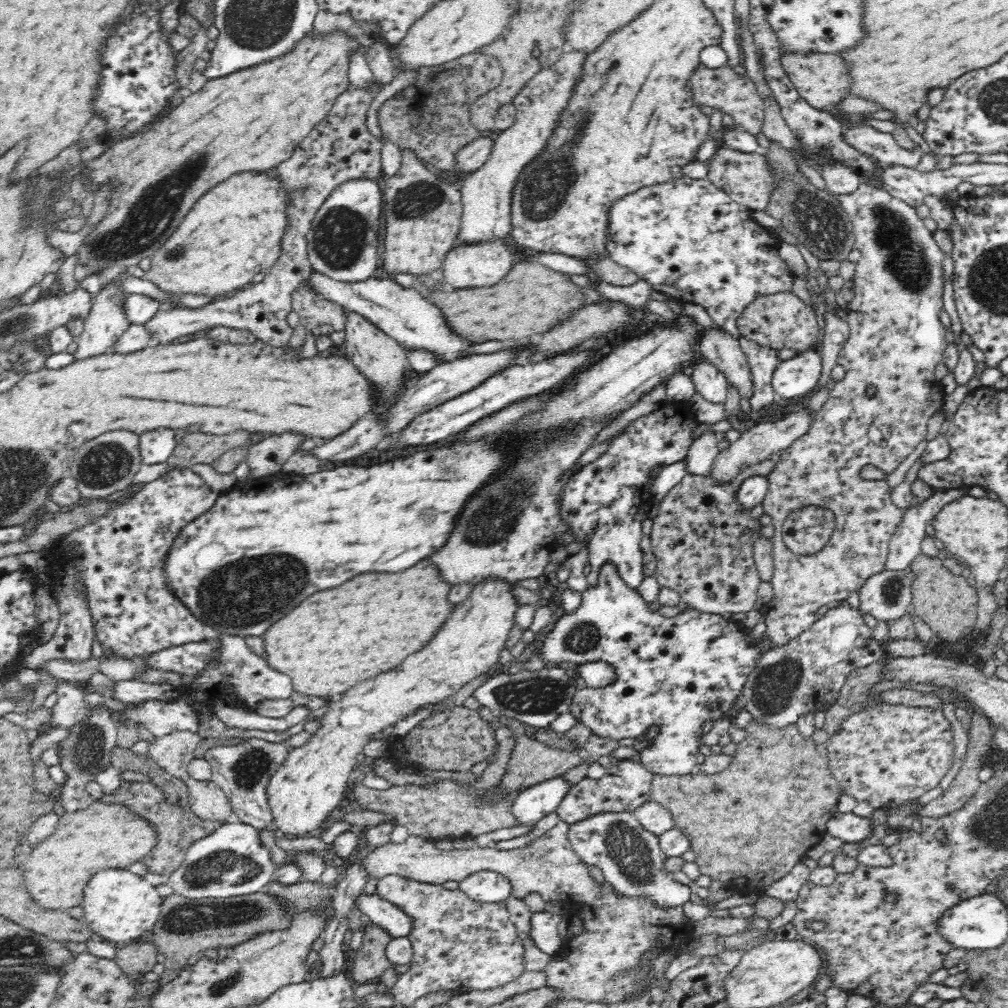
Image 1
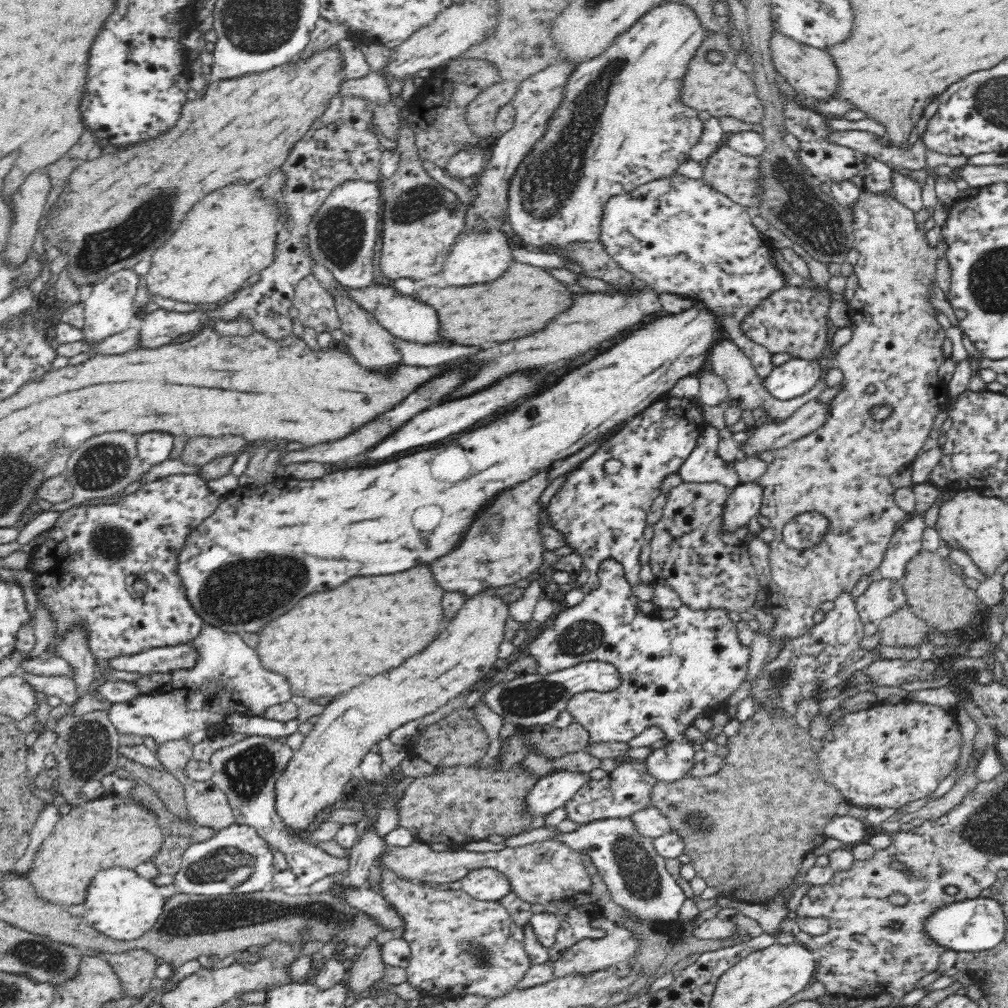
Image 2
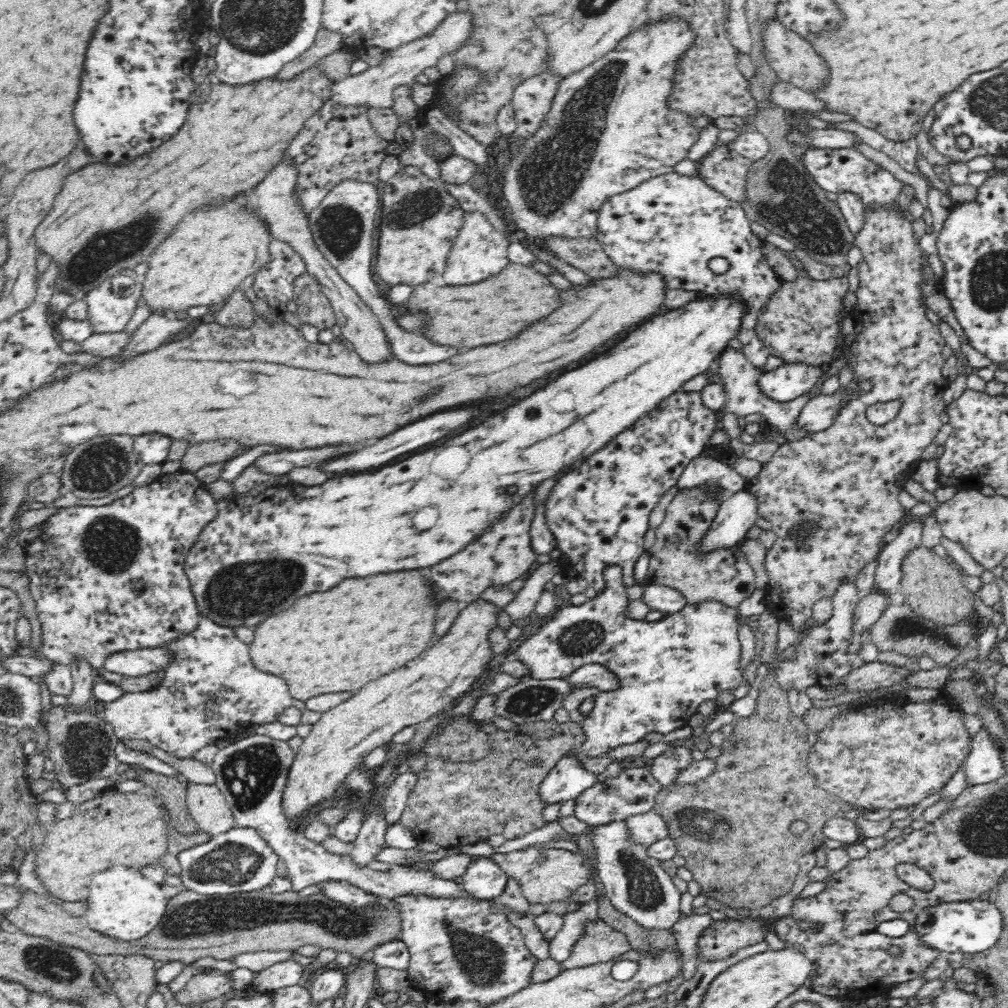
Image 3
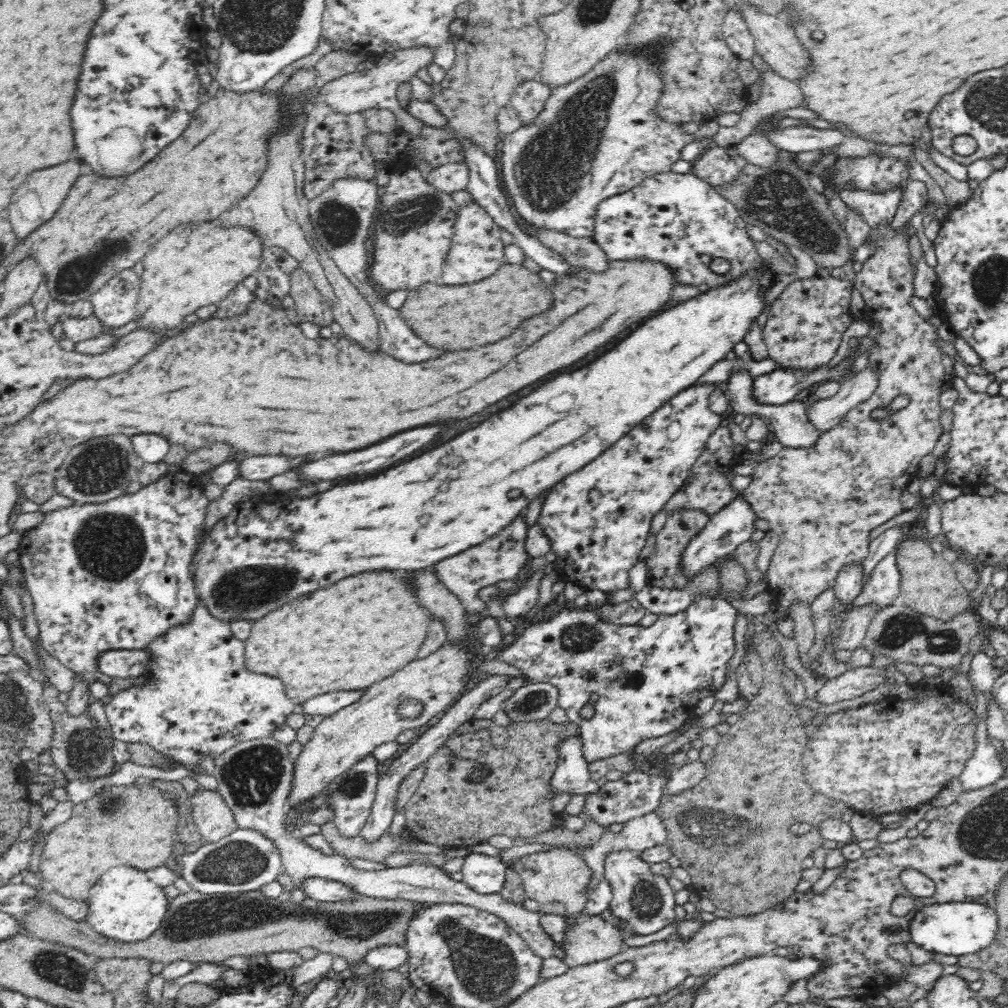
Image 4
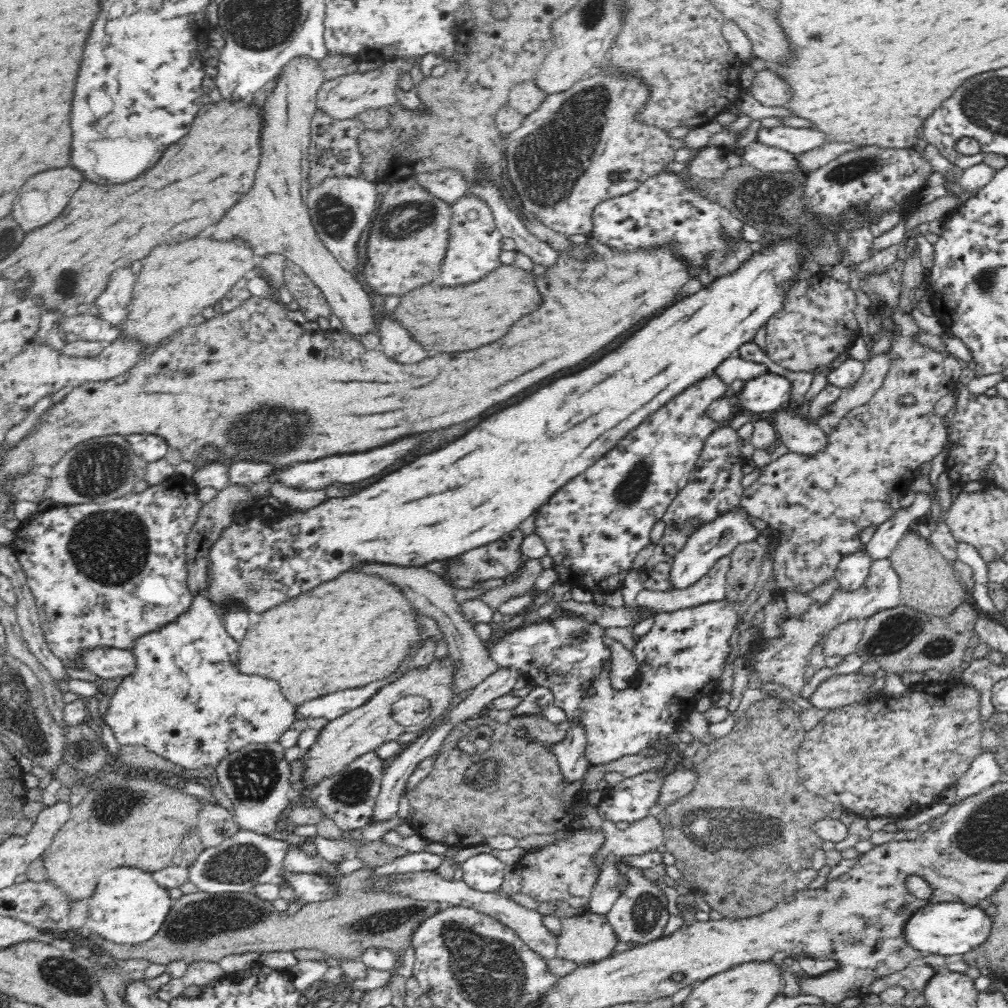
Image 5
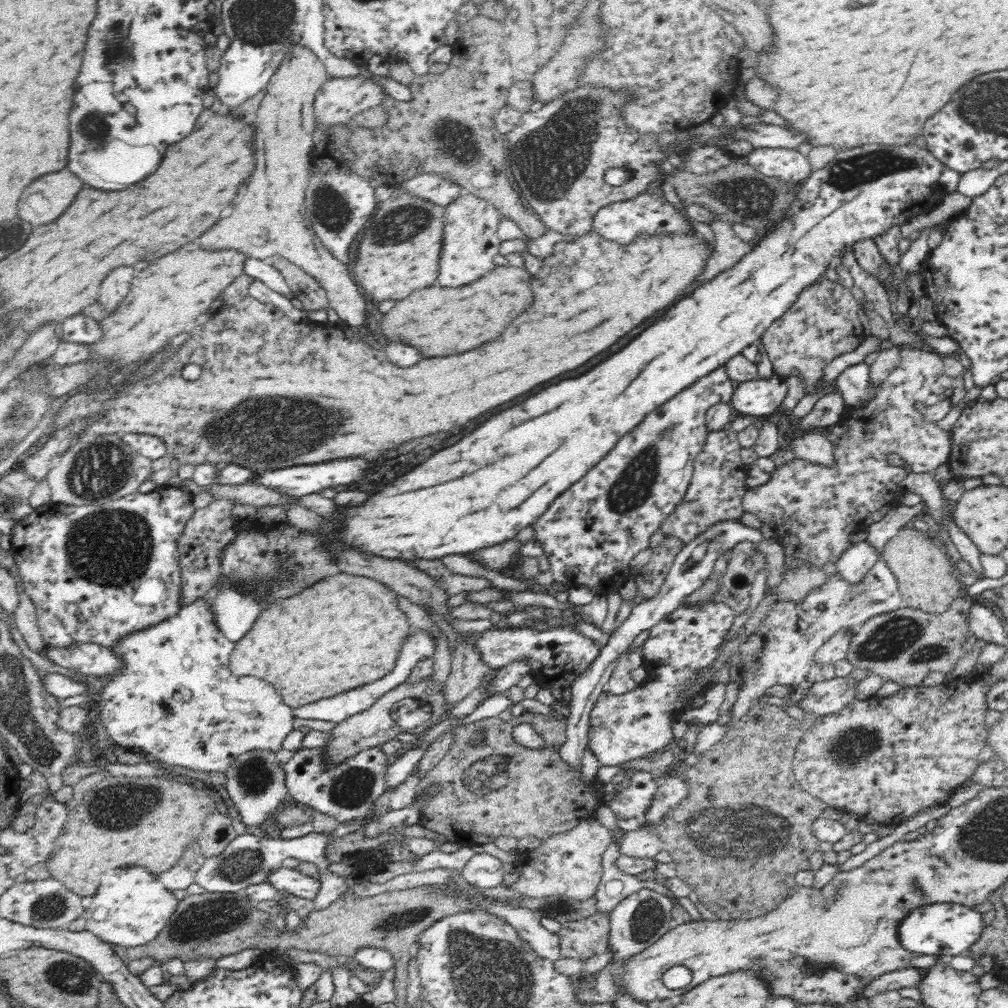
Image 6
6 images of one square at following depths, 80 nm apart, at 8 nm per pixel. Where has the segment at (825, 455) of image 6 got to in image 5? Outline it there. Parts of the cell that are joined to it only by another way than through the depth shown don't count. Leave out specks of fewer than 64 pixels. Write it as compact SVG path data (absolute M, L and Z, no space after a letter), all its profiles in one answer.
M796 406L788 411L774 411L772 423L780 434L780 442L796 454L811 457L827 447L827 434L812 419L800 416Z

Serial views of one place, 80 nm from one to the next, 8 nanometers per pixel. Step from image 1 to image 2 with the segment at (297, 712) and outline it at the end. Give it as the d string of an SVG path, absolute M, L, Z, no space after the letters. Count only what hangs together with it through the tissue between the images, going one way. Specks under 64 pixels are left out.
M233 712L225 718L223 727L229 732L239 732L248 737L258 735L276 739L296 733L298 724L298 719L279 722L265 717L246 717Z

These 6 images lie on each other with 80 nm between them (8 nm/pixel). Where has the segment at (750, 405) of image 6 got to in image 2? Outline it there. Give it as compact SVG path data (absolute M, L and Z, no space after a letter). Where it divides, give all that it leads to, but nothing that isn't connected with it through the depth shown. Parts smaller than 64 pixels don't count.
M791 358L774 367L761 382L774 398L792 400L812 390L816 382L824 377L825 370L825 364L818 361Z

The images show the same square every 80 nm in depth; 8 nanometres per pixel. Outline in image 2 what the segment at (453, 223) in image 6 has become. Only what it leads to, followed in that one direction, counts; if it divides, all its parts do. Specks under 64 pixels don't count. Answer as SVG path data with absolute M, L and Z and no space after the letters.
M468 226L457 236L457 241L446 257L442 271L450 286L470 286L470 284L482 284L500 278L510 264L512 264L511 248L502 231L498 228L474 230Z

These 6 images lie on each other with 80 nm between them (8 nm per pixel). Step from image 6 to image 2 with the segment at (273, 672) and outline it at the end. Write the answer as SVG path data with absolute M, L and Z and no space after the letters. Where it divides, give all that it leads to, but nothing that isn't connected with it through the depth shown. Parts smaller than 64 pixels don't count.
M416 566L402 574L390 576L350 578L336 590L301 598L286 616L280 616L258 630L254 651L262 667L288 680L293 695L308 699L341 696L359 687L368 676L396 668L407 658L422 652L444 628L444 595L445 591L437 586L426 566Z

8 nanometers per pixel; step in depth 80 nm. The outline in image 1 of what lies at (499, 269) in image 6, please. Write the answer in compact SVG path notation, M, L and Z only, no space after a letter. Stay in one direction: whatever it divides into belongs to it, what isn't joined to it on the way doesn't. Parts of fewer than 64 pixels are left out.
M536 262L514 264L502 282L490 288L440 292L430 289L428 300L442 306L448 326L462 338L478 344L488 340L520 340L532 334L544 334L584 304L584 294L566 276Z

